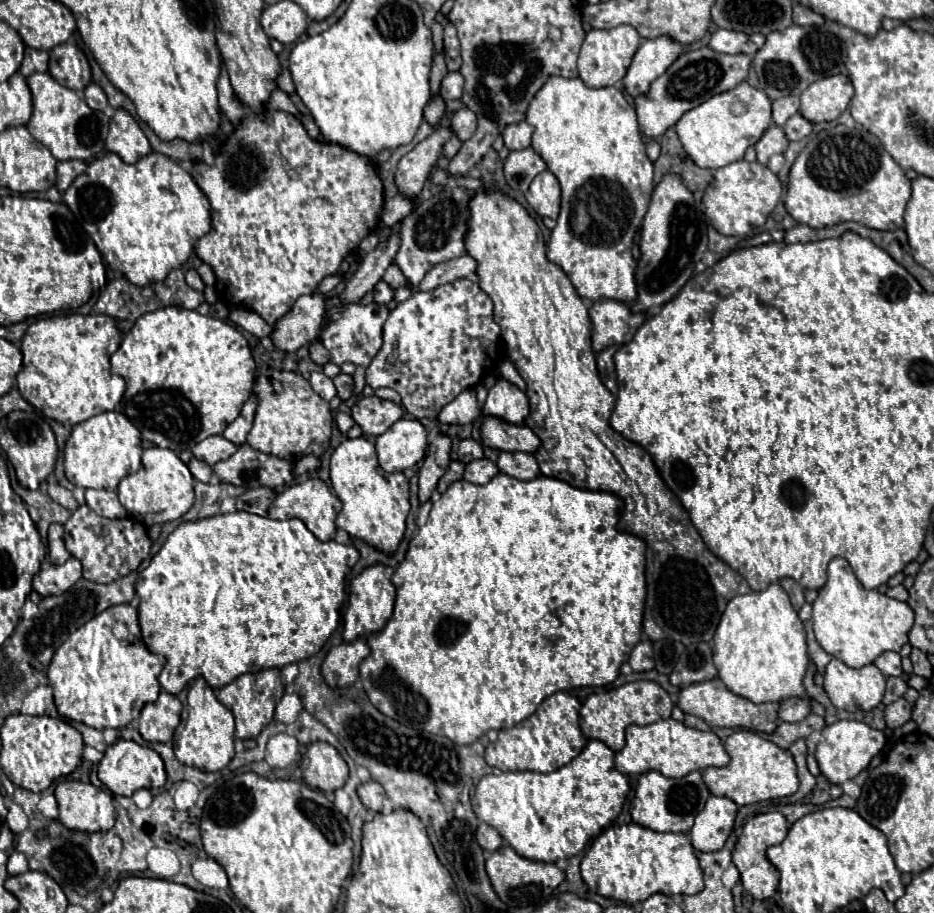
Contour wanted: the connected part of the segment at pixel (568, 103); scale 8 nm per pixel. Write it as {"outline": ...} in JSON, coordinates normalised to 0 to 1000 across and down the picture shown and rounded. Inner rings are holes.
{"outline":[[[588,83],[564,118],[564,134],[573,140],[569,160],[596,193],[603,210],[601,234],[586,267],[586,283],[609,302],[622,326],[633,331],[680,329],[678,300],[682,287],[676,280],[676,269],[699,210],[699,180],[691,169],[680,118],[658,94],[631,96],[622,85]]]}

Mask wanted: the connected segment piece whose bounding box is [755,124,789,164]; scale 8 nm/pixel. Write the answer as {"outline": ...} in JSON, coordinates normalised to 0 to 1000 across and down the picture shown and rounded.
{"outline":[[[825,136],[825,138],[819,142],[819,147],[813,151],[813,156],[808,158],[810,177],[821,180],[823,171],[825,171],[825,169],[836,169],[836,166],[840,166],[843,158],[845,158],[845,153],[843,153],[840,145],[838,145],[834,138]]]}

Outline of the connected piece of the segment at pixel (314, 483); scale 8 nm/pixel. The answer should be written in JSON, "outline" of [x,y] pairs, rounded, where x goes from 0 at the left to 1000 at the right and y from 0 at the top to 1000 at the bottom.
{"outline":[[[331,524],[329,528],[309,532],[307,537],[299,539],[292,552],[288,554],[288,567],[294,567],[294,570],[320,567],[346,594],[359,589],[359,567],[363,561],[365,561],[365,548],[359,541],[354,541],[352,532],[344,524]]]}

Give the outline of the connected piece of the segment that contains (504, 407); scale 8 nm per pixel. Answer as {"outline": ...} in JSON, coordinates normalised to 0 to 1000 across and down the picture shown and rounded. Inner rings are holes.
{"outline":[[[532,414],[530,423],[521,432],[517,453],[532,456],[547,464],[560,464],[562,456],[566,453],[566,438],[551,421],[541,414]]]}

